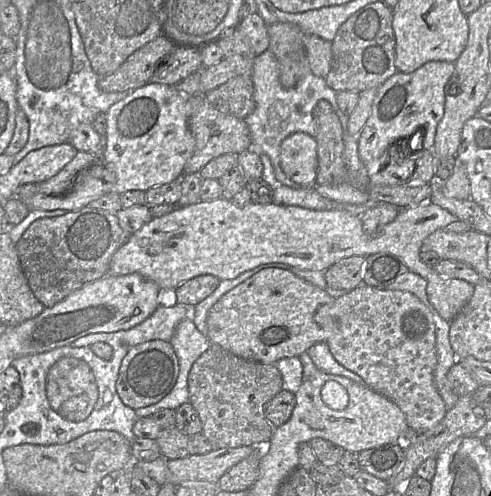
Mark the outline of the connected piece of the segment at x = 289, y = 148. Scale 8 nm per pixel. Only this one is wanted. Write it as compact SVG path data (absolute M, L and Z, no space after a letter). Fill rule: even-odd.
M295 132L280 145L283 172L301 186L315 186L318 172L317 142L314 136Z

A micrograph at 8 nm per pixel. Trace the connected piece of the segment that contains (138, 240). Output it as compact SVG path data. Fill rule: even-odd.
M221 197L180 206L169 214L153 218L131 234L114 253L109 273L139 273L161 288L175 289L199 275L233 279L244 271L270 262L324 271L344 257L389 252L402 258L410 272L426 279L431 303L445 320L451 322L471 299L475 285L439 274L420 259L420 252L428 235L457 220L448 210L428 201L400 209L393 221L378 234L369 236L363 231L360 217L346 210L311 210L274 202L238 207Z

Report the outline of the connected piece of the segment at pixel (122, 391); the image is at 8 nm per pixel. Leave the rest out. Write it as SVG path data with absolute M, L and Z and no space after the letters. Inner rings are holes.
M150 340L131 347L121 362L116 390L122 402L133 408L157 403L173 389L179 375L179 359L169 341Z

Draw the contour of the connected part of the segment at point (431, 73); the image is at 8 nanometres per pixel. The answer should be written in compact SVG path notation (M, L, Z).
M429 61L411 73L397 71L378 88L371 114L360 132L358 140L358 153L368 172L370 184L371 175L374 174L376 170L381 169L378 157L385 153L387 148L392 144L401 143L400 146L407 145L404 149L408 149L409 140L405 139L407 136L422 131L423 149L433 151L437 126L445 110L445 87L454 69L455 62Z

